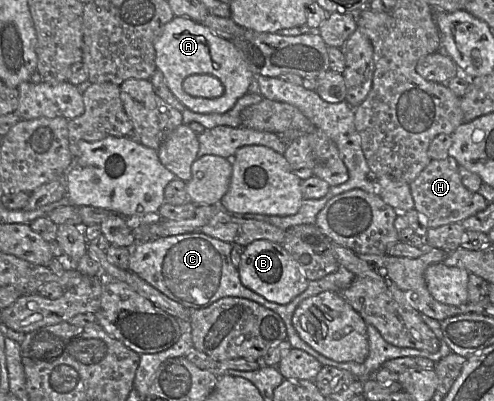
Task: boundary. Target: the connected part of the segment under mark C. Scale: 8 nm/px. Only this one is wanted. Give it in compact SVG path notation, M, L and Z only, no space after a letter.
M191 232L166 237L160 237L147 242L135 243L131 249L128 270L134 272L151 286L165 294L172 300L182 304L190 310L205 308L223 297L240 297L255 301L256 303L276 312L284 321L287 330L287 340L291 346L303 350L316 358L323 366L331 366L351 372L357 379L367 379L374 377L374 374L388 360L399 357L424 357L433 362L439 361L449 353L450 348L444 341L441 322L421 314L424 323L433 331L439 339L440 348L437 352L431 353L426 350L417 350L412 348L400 348L389 344L378 330L370 324L367 324L367 334L369 340L369 353L366 360L362 363L356 362L336 362L315 351L305 343L292 325L292 317L297 306L306 298L314 296L313 294L325 291L338 292L348 288L353 282L355 275L343 266L332 274L325 276L320 280L310 281L307 289L295 297L290 303L280 305L268 301L263 296L244 286L240 280L237 268L231 260L231 250L233 244L211 237L202 232Z

